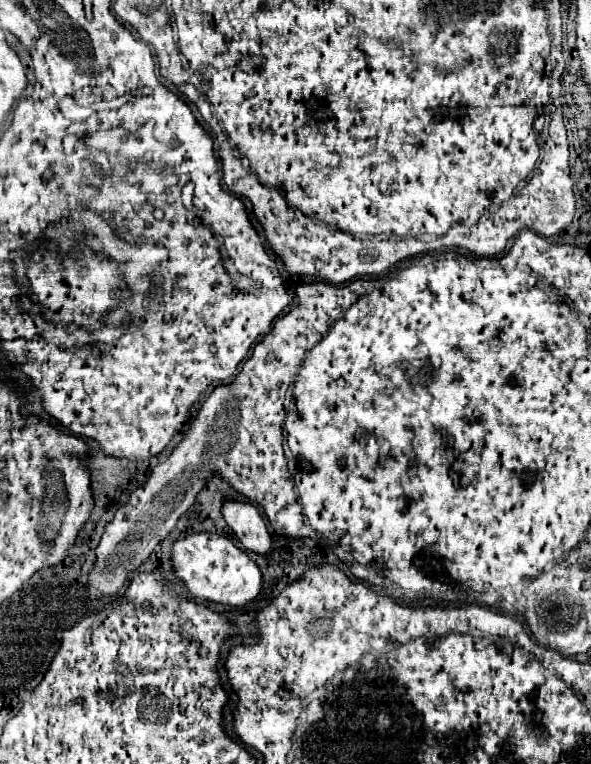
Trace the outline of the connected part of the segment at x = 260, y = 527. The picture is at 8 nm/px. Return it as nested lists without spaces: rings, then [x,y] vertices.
[[[224,500],[222,504],[222,516],[226,524],[232,528],[236,538],[244,544],[244,548],[256,552],[256,554],[268,554],[270,534],[266,530],[266,524],[258,510],[252,504],[242,504],[238,500]]]

